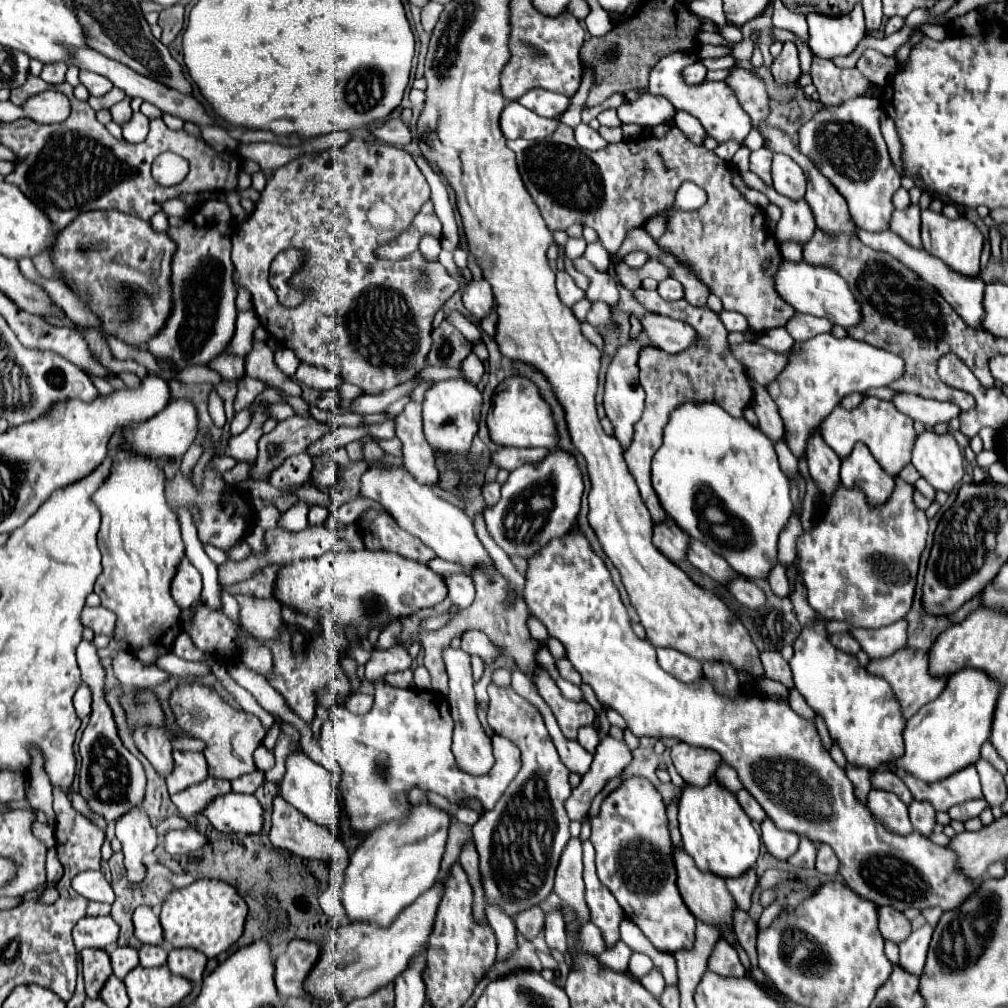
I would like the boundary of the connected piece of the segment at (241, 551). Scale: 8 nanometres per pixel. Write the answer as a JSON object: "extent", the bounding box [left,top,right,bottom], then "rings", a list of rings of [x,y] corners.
{"extent":[227,538,251,560],"rings":[[[243,538],[239,539],[236,544],[231,547],[227,553],[228,553],[228,560],[234,558],[241,558],[243,560],[244,557],[247,557],[248,550],[251,550],[250,546],[245,542]]]}

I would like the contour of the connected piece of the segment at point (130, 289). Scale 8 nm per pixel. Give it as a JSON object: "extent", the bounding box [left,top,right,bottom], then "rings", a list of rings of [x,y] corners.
{"extent":[51,210,177,348],"rings":[[[95,210],[95,212],[83,212],[81,216],[77,216],[77,220],[73,220],[67,228],[63,228],[57,238],[55,238],[55,244],[51,248],[51,260],[55,264],[55,268],[59,270],[59,274],[63,276],[65,284],[89,306],[89,310],[99,318],[101,322],[101,330],[111,334],[111,336],[117,336],[121,342],[133,346],[133,348],[145,348],[147,346],[147,340],[151,340],[167,322],[171,310],[173,310],[173,292],[171,292],[171,260],[173,260],[173,254],[175,254],[177,246],[175,242],[167,236],[167,232],[157,232],[149,222],[137,218],[137,216],[131,216],[131,214],[121,214],[117,210]]]}

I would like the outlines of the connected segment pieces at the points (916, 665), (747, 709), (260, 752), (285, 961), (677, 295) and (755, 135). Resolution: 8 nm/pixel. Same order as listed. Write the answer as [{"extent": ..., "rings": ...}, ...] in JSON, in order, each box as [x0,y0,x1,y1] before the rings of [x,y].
[{"extent":[867,648,947,720],"rings":[[[903,648],[903,650],[897,650],[895,654],[891,654],[887,658],[871,660],[867,670],[871,674],[883,676],[891,684],[895,696],[899,698],[899,702],[903,706],[903,716],[907,720],[911,716],[915,716],[921,706],[935,700],[941,694],[941,690],[945,688],[945,684],[947,684],[947,676],[931,676],[931,672],[929,672],[929,652],[915,650],[915,648]]]},{"extent":[525,530,975,912],"rings":[[[571,530],[561,538],[553,538],[537,554],[527,558],[525,588],[529,612],[547,626],[549,636],[557,638],[565,646],[567,660],[581,674],[583,682],[593,688],[603,708],[619,712],[627,720],[629,730],[639,738],[677,738],[685,744],[717,752],[721,760],[739,774],[743,788],[751,792],[777,828],[807,836],[811,842],[825,842],[833,848],[839,858],[839,874],[857,896],[871,900],[877,906],[891,906],[899,912],[929,906],[949,910],[957,908],[957,904],[975,890],[971,880],[953,872],[957,856],[953,856],[947,848],[933,844],[919,832],[911,832],[909,836],[893,836],[891,832],[885,832],[885,828],[873,820],[867,806],[855,800],[849,778],[821,746],[815,726],[797,716],[787,702],[773,702],[769,698],[747,694],[741,696],[741,700],[721,700],[721,696],[709,688],[709,680],[705,680],[701,692],[697,692],[697,688],[689,688],[689,684],[681,684],[663,672],[655,660],[655,648],[649,640],[639,640],[635,636],[619,590],[615,588],[603,560],[593,552],[585,534]]]},{"extent":[253,745,275,772],"rings":[[[260,745],[253,754],[256,768],[266,772],[275,764],[274,753],[267,749],[264,745]]]},{"extent":[275,940,321,1000],"rings":[[[291,940],[287,950],[275,960],[275,984],[277,984],[277,990],[283,998],[305,998],[309,1000],[309,994],[303,990],[303,984],[309,976],[309,972],[313,970],[313,966],[317,964],[321,956],[321,946],[319,944],[313,944],[313,942],[307,942],[307,940]]]},{"extent":[657,278,683,300],"rings":[[[675,278],[663,280],[663,282],[659,284],[657,292],[659,292],[659,296],[661,296],[663,300],[681,300],[681,298],[683,298],[683,286],[681,286],[681,282],[675,280]]]},{"extent":[743,128,764,151],"rings":[[[753,128],[746,139],[743,141],[743,145],[749,148],[751,151],[755,151],[764,146],[763,138],[759,134],[756,128]]]}]

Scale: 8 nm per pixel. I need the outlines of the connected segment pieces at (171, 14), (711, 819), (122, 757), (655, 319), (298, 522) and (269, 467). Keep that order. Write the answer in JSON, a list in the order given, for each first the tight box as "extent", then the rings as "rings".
[{"extent":[159,6,183,46],"rings":[[[171,6],[159,14],[159,26],[163,30],[161,42],[167,46],[183,30],[183,6]]]},{"extent":[679,778,759,878],"rings":[[[715,778],[705,788],[683,788],[679,802],[679,828],[683,836],[683,848],[695,860],[701,872],[711,872],[719,878],[741,878],[755,866],[759,858],[759,834],[739,806],[735,794],[721,788]]]},{"extent":[77,642,145,822],"rings":[[[81,642],[77,648],[77,662],[81,668],[81,680],[93,690],[93,712],[89,726],[79,742],[81,770],[79,770],[79,794],[87,800],[91,812],[99,814],[107,822],[115,822],[133,808],[141,806],[145,800],[145,770],[141,762],[123,746],[117,736],[117,726],[107,706],[105,694],[105,670],[97,658],[97,650],[91,642]]]},{"extent":[639,314,695,354],"rings":[[[645,314],[639,318],[641,322],[641,330],[647,334],[651,346],[661,348],[669,354],[677,354],[685,348],[689,348],[689,344],[693,344],[695,332],[689,324],[667,318],[667,316],[659,316],[659,314]]]},{"extent":[279,500,309,532],"rings":[[[299,500],[291,510],[287,510],[281,520],[279,520],[279,530],[288,532],[298,532],[305,530],[309,524],[307,524],[307,508],[309,504]]]},{"extent":[250,416,331,480],"rings":[[[293,416],[279,422],[273,432],[263,434],[263,438],[260,438],[257,462],[261,467],[252,470],[250,477],[255,480],[269,480],[271,472],[277,470],[285,462],[285,458],[305,452],[309,444],[317,442],[329,432],[331,430],[327,424],[303,416]]]}]

